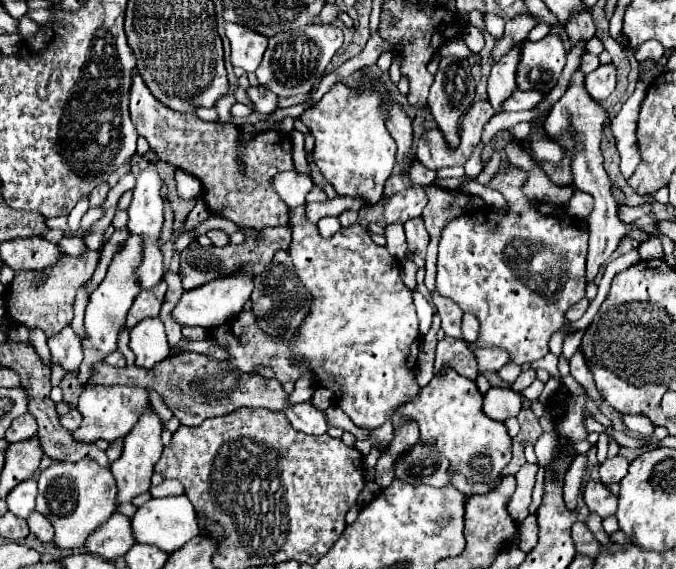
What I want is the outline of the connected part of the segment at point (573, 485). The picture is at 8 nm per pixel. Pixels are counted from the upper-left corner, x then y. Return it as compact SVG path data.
M579 454L575 456L569 472L565 474L565 504L569 508L575 508L577 506L577 496L579 496L579 490L581 490L581 484L583 484L583 476L585 476L585 468L587 468L587 454Z

